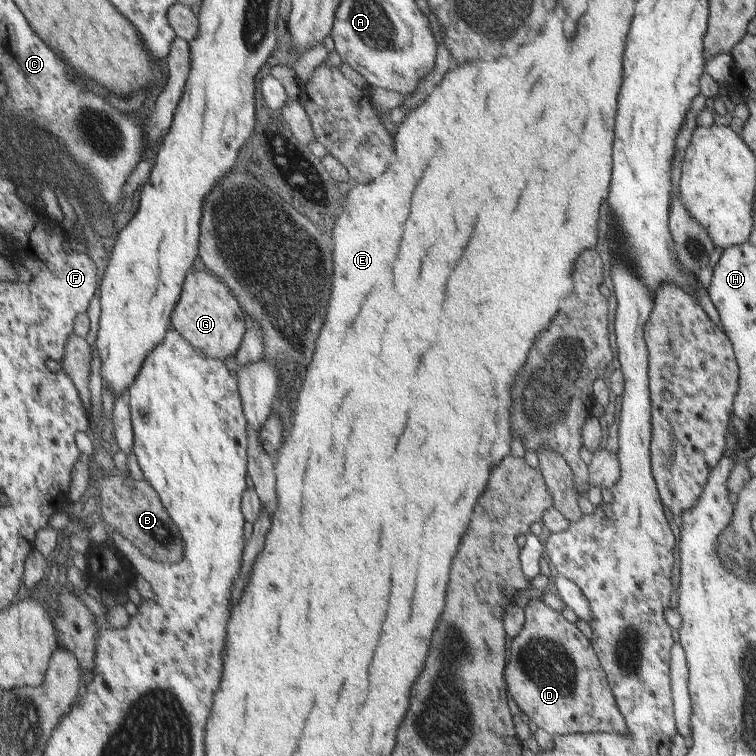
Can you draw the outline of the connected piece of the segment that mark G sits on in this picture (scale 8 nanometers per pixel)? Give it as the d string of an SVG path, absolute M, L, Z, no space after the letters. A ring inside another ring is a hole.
M192 270L188 275L182 297L172 314L172 326L193 346L210 357L227 360L240 351L248 326L247 314L232 290L215 274Z

